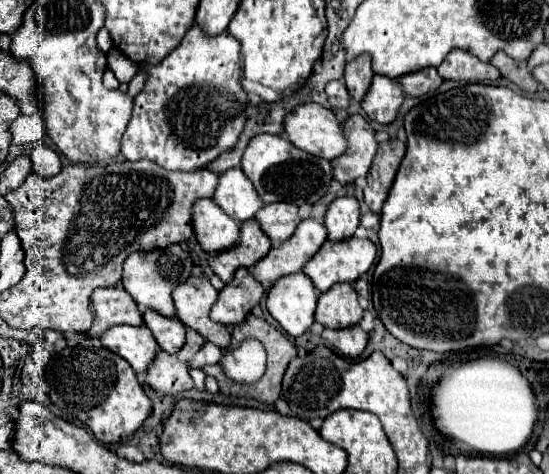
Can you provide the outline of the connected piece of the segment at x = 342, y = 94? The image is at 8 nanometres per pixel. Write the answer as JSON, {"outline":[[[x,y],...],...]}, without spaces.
{"outline":[[[343,79],[329,81],[327,87],[325,87],[325,93],[327,93],[327,99],[329,99],[331,107],[341,107],[341,109],[349,107],[349,93],[347,93],[347,87],[345,87]]]}

